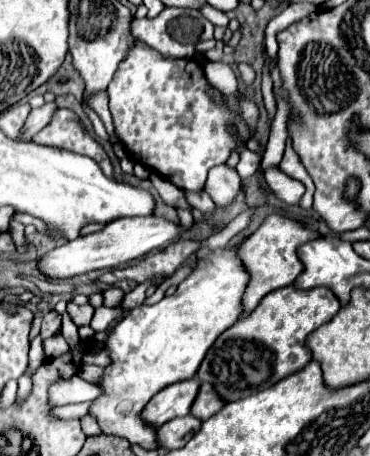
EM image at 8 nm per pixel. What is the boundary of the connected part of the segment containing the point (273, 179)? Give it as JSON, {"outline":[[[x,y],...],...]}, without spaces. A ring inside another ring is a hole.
{"outline":[[[278,167],[268,169],[268,171],[264,173],[264,177],[266,177],[266,183],[270,185],[272,193],[274,193],[278,199],[282,199],[284,203],[288,203],[288,205],[296,205],[296,203],[302,199],[304,191],[306,191],[300,181],[288,177],[288,175],[282,173]]]}

